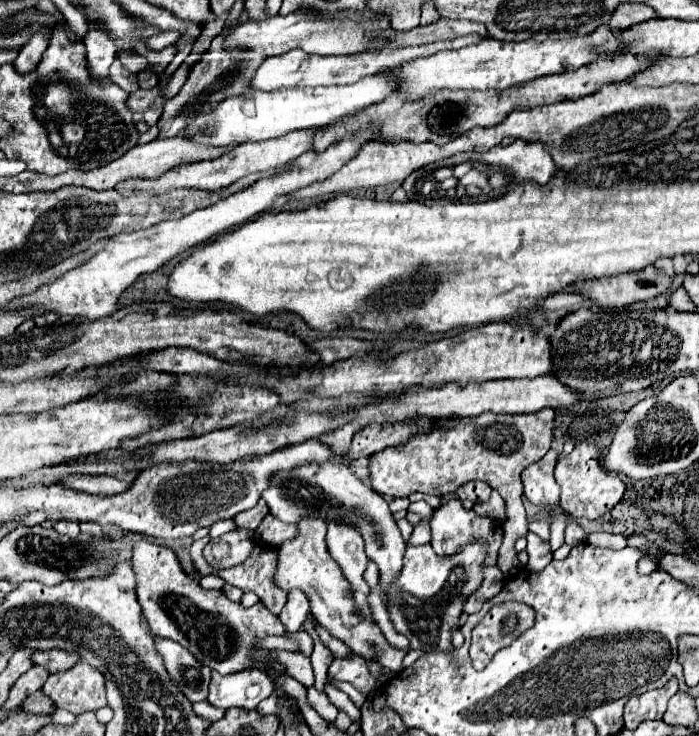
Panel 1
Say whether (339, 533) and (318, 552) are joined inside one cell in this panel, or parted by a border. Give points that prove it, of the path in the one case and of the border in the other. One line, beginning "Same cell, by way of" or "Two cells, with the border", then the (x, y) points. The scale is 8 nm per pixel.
Two cells, with the border (327, 522), (326, 541), (328, 551), (335, 559), (335, 562), (338, 562), (346, 579), (350, 582), (352, 596)

